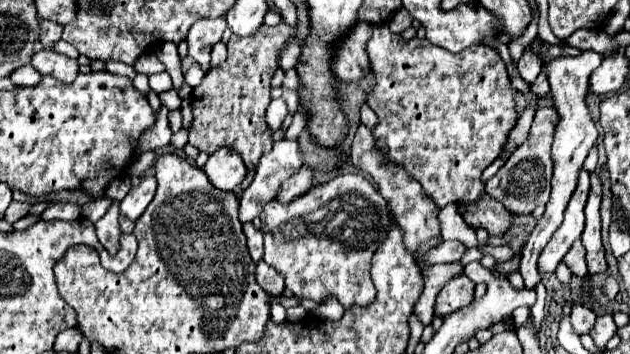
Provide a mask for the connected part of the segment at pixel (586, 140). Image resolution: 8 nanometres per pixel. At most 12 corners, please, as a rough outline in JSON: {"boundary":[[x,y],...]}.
{"boundary":[[601,53],[545,63],[559,113],[551,199],[523,247],[527,289],[599,135],[585,103]]}

